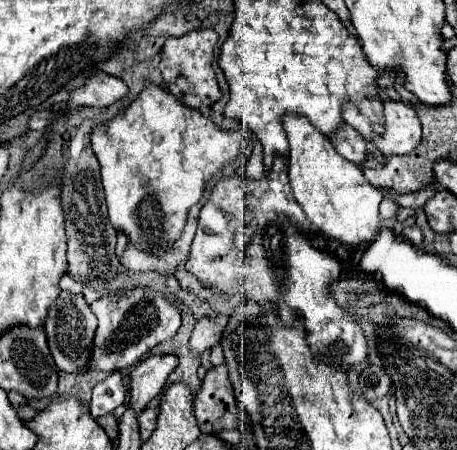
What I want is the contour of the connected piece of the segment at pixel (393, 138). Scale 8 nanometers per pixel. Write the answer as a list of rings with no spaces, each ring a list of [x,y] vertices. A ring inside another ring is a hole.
[[[384,102],[386,132],[382,136],[374,134],[370,122],[356,112],[356,108],[344,108],[344,120],[356,128],[370,144],[374,144],[384,156],[408,156],[412,154],[422,138],[422,128],[416,112],[402,102]]]

